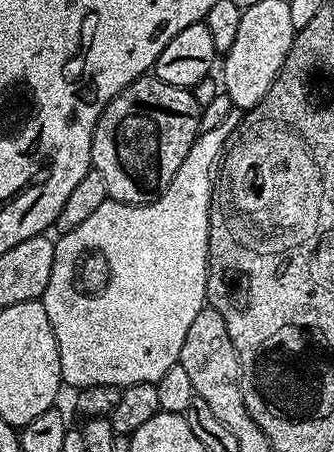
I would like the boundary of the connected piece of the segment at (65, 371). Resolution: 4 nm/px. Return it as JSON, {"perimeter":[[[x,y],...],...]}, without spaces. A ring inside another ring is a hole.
{"perimeter":[[[234,108],[216,128],[202,130],[191,144],[191,152],[187,152],[183,164],[179,164],[179,172],[175,172],[171,184],[153,202],[149,202],[146,206],[129,206],[125,202],[107,200],[99,204],[99,209],[89,219],[83,220],[79,228],[64,231],[60,235],[61,239],[58,237],[54,241],[55,264],[51,264],[51,280],[47,280],[47,288],[41,293],[39,301],[43,304],[43,308],[47,308],[47,320],[51,320],[53,325],[55,340],[59,348],[61,381],[66,387],[80,388],[107,384],[124,388],[144,382],[156,384],[169,369],[180,363],[183,340],[187,340],[187,328],[191,328],[195,316],[199,316],[199,312],[207,306],[205,270],[209,266],[209,205],[213,199],[215,171],[218,169],[229,136],[235,132],[235,128],[241,122],[241,116],[242,111]]]}

